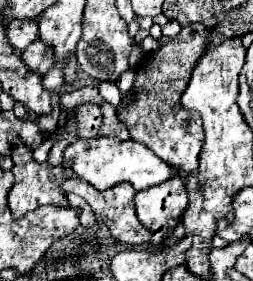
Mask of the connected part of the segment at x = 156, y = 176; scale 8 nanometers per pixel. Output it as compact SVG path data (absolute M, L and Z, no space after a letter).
M92 138L92 140L76 140L74 144L70 144L64 150L64 166L72 168L74 174L90 184L96 186L96 190L108 190L110 186L116 186L118 182L130 182L136 190L144 190L150 186L156 186L168 178L174 178L178 174L178 170L166 162L162 162L152 150L148 150L144 144L134 142L134 140L118 140L118 138Z

